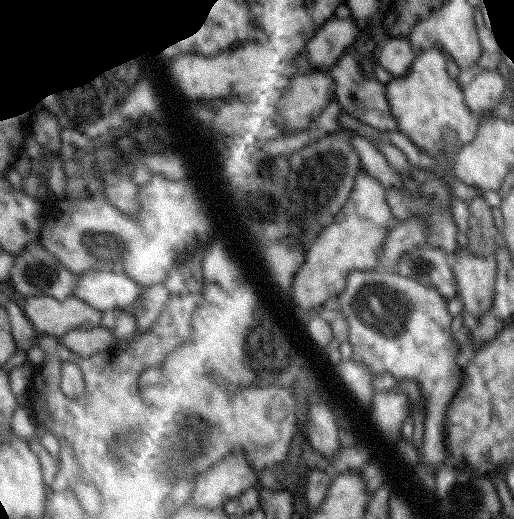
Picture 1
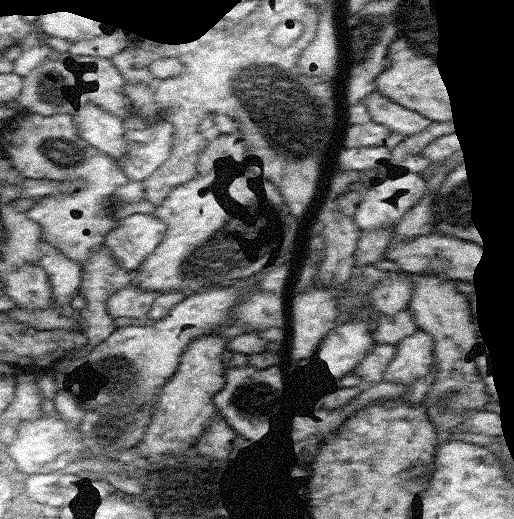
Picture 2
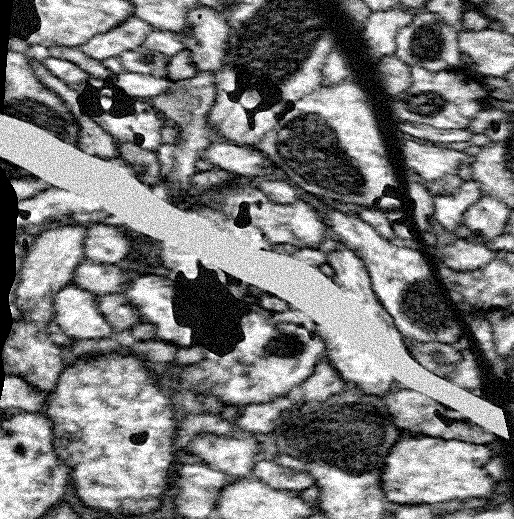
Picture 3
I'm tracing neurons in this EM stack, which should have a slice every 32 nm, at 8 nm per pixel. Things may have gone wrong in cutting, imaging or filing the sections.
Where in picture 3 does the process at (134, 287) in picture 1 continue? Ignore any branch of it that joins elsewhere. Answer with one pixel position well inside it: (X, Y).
(394, 75)

